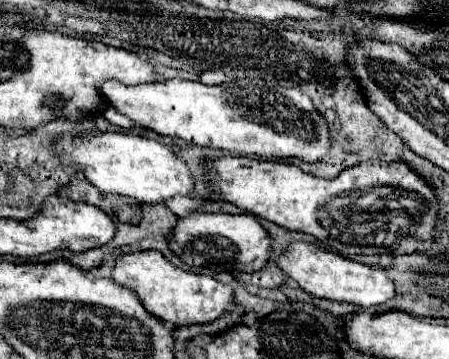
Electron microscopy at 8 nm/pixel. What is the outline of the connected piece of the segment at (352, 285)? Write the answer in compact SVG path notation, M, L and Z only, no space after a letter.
M296 242L296 244L288 246L286 252L278 258L278 266L284 270L284 274L288 274L292 280L296 280L300 284L300 288L304 288L306 292L310 292L316 298L350 302L350 304L368 308L368 306L384 304L390 298L398 296L394 282L386 276L386 270L344 258L344 256L324 250L316 244Z

